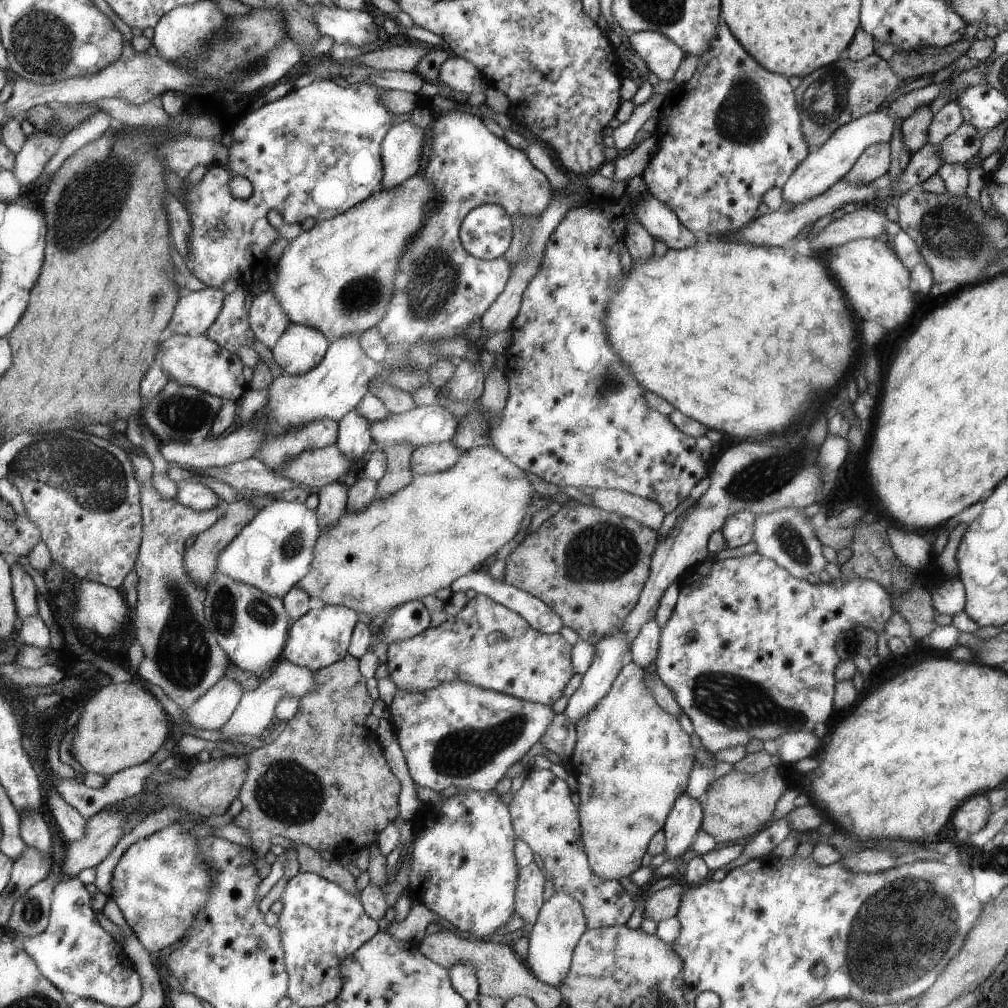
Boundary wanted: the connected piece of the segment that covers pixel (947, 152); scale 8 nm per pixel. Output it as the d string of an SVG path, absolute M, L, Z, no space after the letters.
M964 122L955 133L949 134L938 145L939 155L944 163L968 164L972 158L977 156L984 135L984 131Z

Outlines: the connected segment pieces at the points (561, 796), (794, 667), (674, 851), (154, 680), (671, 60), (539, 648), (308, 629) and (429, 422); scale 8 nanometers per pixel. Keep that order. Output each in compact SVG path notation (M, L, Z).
M534 766L509 804L514 833L517 840L526 842L534 853L542 857L544 868L541 872L546 881L552 880L555 890L582 904L586 929L624 925L637 904L618 880L597 876L590 868L581 836L578 808L571 800L572 794L565 780L554 776L550 770Z
M757 552L736 558L726 558L726 560L703 561L691 568L681 581L678 602L676 602L671 618L661 628L661 640L655 661L656 673L660 680L672 690L674 699L682 711L688 714L702 745L706 746L714 755L716 752L725 751L726 748L745 746L752 738L758 738L763 742L766 740L774 741L778 739L778 736L786 735L786 732L802 730L811 732L815 731L816 724L824 726L824 722L828 722L828 718L832 718L832 712L837 712L834 701L834 684L836 684L834 670L836 670L836 664L840 662L840 658L834 650L836 638L856 624L862 624L864 628L870 628L880 634L896 613L896 610L893 609L892 596L889 595L888 590L874 580L862 580L856 576L852 578L852 576L841 575L840 580L834 579L832 584L821 583L816 586L810 584L808 580L800 580L790 576L790 572L786 572L776 561L761 556Z
M688 794L677 800L663 829L664 854L668 860L689 856L693 841L701 831L702 820L702 806L699 800L692 800Z
M133 452L129 456L133 458L138 484L141 484L141 511L144 513L144 542L140 546L134 567L139 576L137 605L133 610L131 624L133 639L142 646L145 654L144 660L139 665L138 674L144 681L160 686L170 700L176 702L181 709L186 709L226 675L230 668L230 660L218 644L216 634L205 616L207 590L193 581L193 577L189 575L189 569L185 567L184 542L192 534L200 535L201 532L216 524L222 516L226 516L230 504L220 500L214 508L198 511L178 502L176 497L162 498L151 483L152 461L146 454Z
M640 31L625 40L626 49L638 53L650 72L661 80L673 80L682 60L687 56L678 44L675 44L655 31Z
M477 594L456 616L450 615L447 622L438 628L428 628L421 634L388 645L389 678L397 688L404 690L426 690L436 688L442 682L462 680L468 684L482 686L495 692L516 696L520 700L553 705L562 694L562 688L574 676L573 662L570 662L572 646L562 638L562 634L545 634L529 625L520 613L513 612L504 605L490 600L488 596Z
M325 605L318 610L310 610L291 623L288 640L284 644L281 656L292 664L308 668L314 673L321 671L322 668L338 663L349 655L353 631L358 622L357 612L341 605Z
M435 404L433 406L420 406L400 414L392 414L386 420L373 422L371 431L374 436L374 445L380 448L390 444L414 444L416 447L432 443L450 442L452 436L458 432L460 420L450 410Z

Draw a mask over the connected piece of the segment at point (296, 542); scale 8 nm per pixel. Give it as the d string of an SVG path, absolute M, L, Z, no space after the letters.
M274 500L258 510L241 534L222 550L217 570L235 581L283 599L294 584L298 585L309 575L320 534L317 513L306 504Z

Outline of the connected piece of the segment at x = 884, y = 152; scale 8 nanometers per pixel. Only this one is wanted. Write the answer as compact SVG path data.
M889 142L874 143L861 154L845 179L853 183L872 183L886 175L892 164L892 145Z

